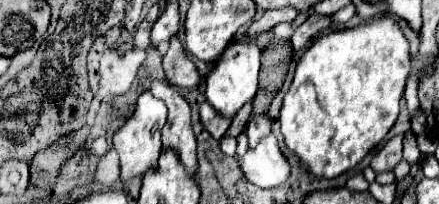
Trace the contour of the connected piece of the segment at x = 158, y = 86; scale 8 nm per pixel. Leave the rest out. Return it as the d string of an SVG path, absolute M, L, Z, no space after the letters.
M154 81L150 93L156 99L162 99L168 107L168 121L162 129L162 147L172 149L178 153L180 163L188 171L188 175L196 175L198 161L196 161L196 137L190 129L190 107L188 101L182 97L180 89L168 85L166 81Z

